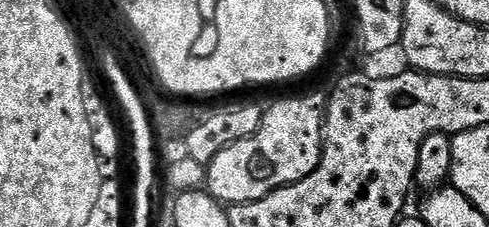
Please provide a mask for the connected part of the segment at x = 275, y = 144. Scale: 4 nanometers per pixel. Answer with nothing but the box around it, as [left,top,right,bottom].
[206,95,327,205]

